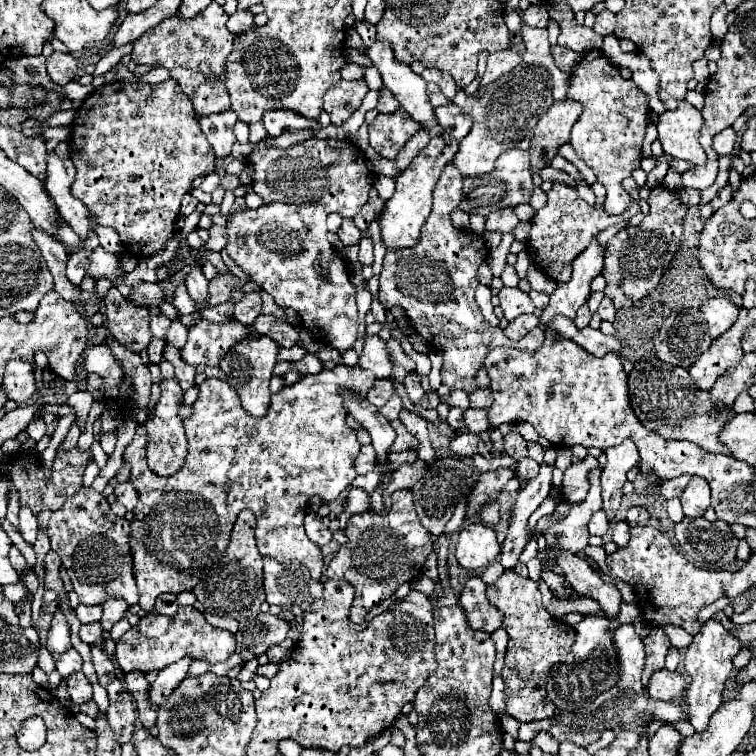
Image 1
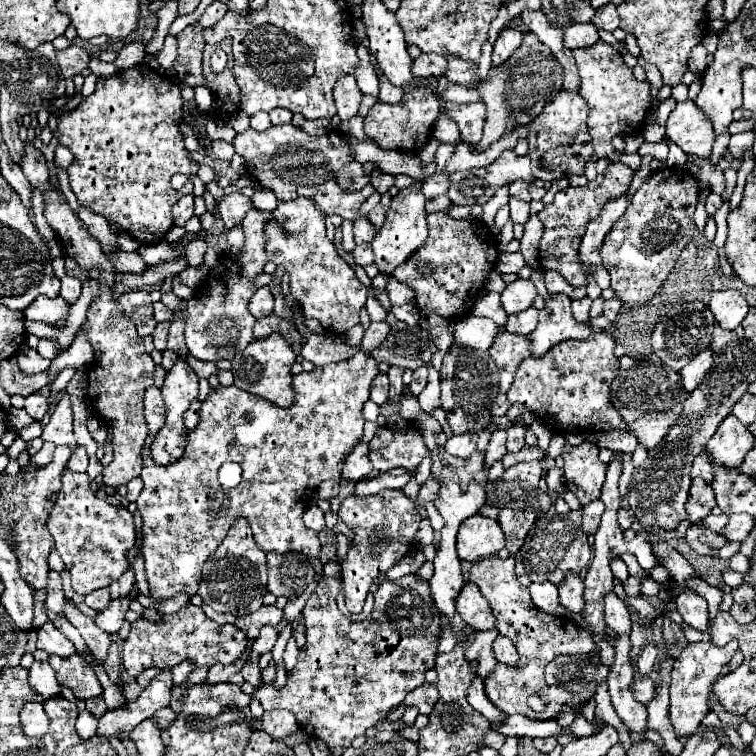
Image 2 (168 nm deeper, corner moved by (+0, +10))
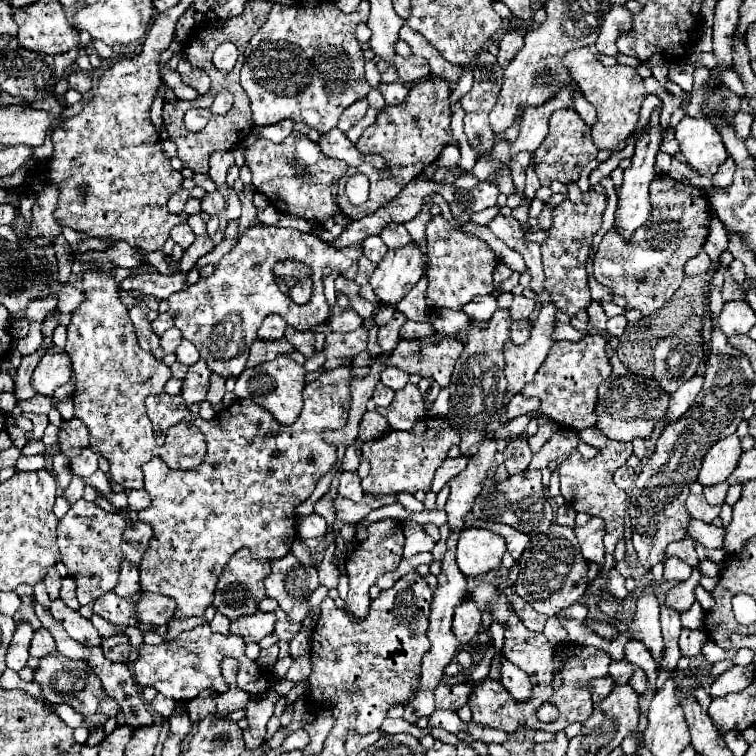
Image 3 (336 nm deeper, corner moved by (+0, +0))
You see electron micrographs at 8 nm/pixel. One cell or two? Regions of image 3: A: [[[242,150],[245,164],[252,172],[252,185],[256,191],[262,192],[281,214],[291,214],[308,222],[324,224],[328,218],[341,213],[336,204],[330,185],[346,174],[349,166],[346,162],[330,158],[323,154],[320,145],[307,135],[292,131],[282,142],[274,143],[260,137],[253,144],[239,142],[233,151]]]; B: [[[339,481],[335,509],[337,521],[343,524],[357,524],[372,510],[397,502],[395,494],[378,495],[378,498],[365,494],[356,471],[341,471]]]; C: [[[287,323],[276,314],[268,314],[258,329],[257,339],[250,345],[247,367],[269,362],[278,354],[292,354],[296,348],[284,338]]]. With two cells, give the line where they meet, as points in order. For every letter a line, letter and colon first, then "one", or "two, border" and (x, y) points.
A: one
B: two, border (365, 495), (357, 501), (339, 498)
C: two, border (283, 337), (276, 339), (257, 338)

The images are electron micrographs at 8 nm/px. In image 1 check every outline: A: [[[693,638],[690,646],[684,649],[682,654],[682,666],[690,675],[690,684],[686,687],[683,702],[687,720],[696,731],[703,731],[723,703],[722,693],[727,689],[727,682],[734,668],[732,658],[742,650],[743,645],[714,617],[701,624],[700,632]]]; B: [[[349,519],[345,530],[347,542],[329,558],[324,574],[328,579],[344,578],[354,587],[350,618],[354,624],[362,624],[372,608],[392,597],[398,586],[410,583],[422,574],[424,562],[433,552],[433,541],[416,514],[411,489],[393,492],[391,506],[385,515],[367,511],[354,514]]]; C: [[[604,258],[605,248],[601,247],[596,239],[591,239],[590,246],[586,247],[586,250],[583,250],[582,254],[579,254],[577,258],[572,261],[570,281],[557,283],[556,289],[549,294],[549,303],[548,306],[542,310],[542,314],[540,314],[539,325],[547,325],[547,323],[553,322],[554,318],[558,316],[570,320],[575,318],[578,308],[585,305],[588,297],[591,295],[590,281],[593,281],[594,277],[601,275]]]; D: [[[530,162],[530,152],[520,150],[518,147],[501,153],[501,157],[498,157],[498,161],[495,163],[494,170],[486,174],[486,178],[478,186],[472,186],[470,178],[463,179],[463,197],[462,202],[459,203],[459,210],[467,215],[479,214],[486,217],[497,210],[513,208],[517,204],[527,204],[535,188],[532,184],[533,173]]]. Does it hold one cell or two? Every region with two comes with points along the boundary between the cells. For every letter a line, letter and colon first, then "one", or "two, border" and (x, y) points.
A: one
B: one
C: one
D: one

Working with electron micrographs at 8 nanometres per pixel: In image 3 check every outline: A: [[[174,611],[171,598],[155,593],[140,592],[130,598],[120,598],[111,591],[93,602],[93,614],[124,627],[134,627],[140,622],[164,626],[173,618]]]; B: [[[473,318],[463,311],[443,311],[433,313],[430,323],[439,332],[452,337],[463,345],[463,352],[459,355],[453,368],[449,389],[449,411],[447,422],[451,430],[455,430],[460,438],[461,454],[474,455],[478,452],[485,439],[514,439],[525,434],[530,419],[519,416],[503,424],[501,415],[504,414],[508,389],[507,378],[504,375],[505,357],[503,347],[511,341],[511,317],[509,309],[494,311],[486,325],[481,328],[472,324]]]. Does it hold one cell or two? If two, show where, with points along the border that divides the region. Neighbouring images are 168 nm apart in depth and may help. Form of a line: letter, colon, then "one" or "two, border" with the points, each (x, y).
A: two, border (140, 594), (134, 603), (134, 616), (139, 622)
B: one

